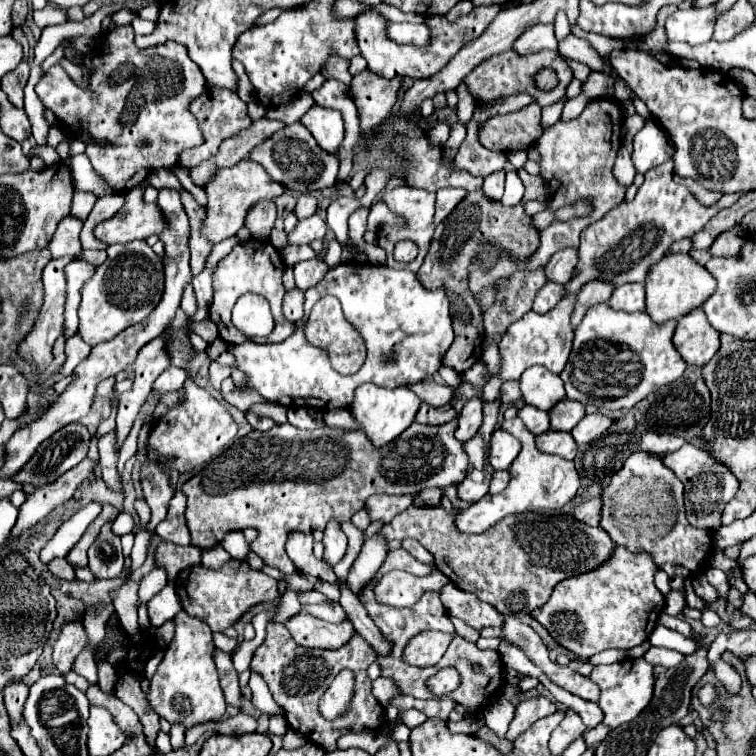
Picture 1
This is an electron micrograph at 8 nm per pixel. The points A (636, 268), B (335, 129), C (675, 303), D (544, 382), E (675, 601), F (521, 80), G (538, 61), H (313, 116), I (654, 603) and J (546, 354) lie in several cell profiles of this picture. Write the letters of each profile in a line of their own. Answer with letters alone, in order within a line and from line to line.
A
B H
C
D
E
F G
I
J

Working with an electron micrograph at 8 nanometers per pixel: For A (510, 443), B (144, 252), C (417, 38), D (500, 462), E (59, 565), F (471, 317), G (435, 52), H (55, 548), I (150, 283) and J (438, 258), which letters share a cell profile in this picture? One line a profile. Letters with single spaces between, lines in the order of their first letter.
A D
B I
C
E
F J
G
H

